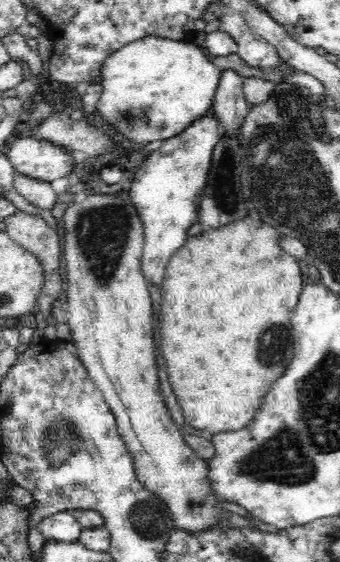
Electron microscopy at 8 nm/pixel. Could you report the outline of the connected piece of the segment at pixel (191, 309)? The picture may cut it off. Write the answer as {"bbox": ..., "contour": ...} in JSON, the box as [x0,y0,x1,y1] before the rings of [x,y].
{"bbox":[158,220,305,436],"contour":[[[240,220],[188,237],[166,266],[160,291],[164,304],[162,314],[159,310],[158,349],[168,362],[170,384],[185,422],[207,436],[246,426],[254,418],[262,394],[268,394],[270,386],[294,359],[291,316],[301,296],[305,274],[300,271],[298,259],[278,246],[278,234],[280,231],[268,224],[260,226],[260,220]]]}

